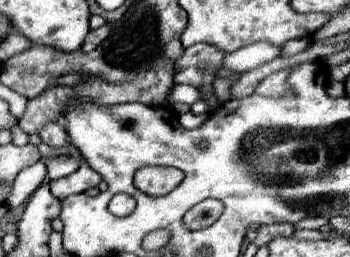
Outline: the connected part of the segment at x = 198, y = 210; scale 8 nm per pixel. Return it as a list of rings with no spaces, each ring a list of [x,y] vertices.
[[[207,199],[207,201],[201,201],[199,205],[195,205],[187,215],[185,215],[185,225],[189,229],[201,229],[201,227],[209,227],[223,211],[223,205],[219,201],[213,201],[213,199]]]

